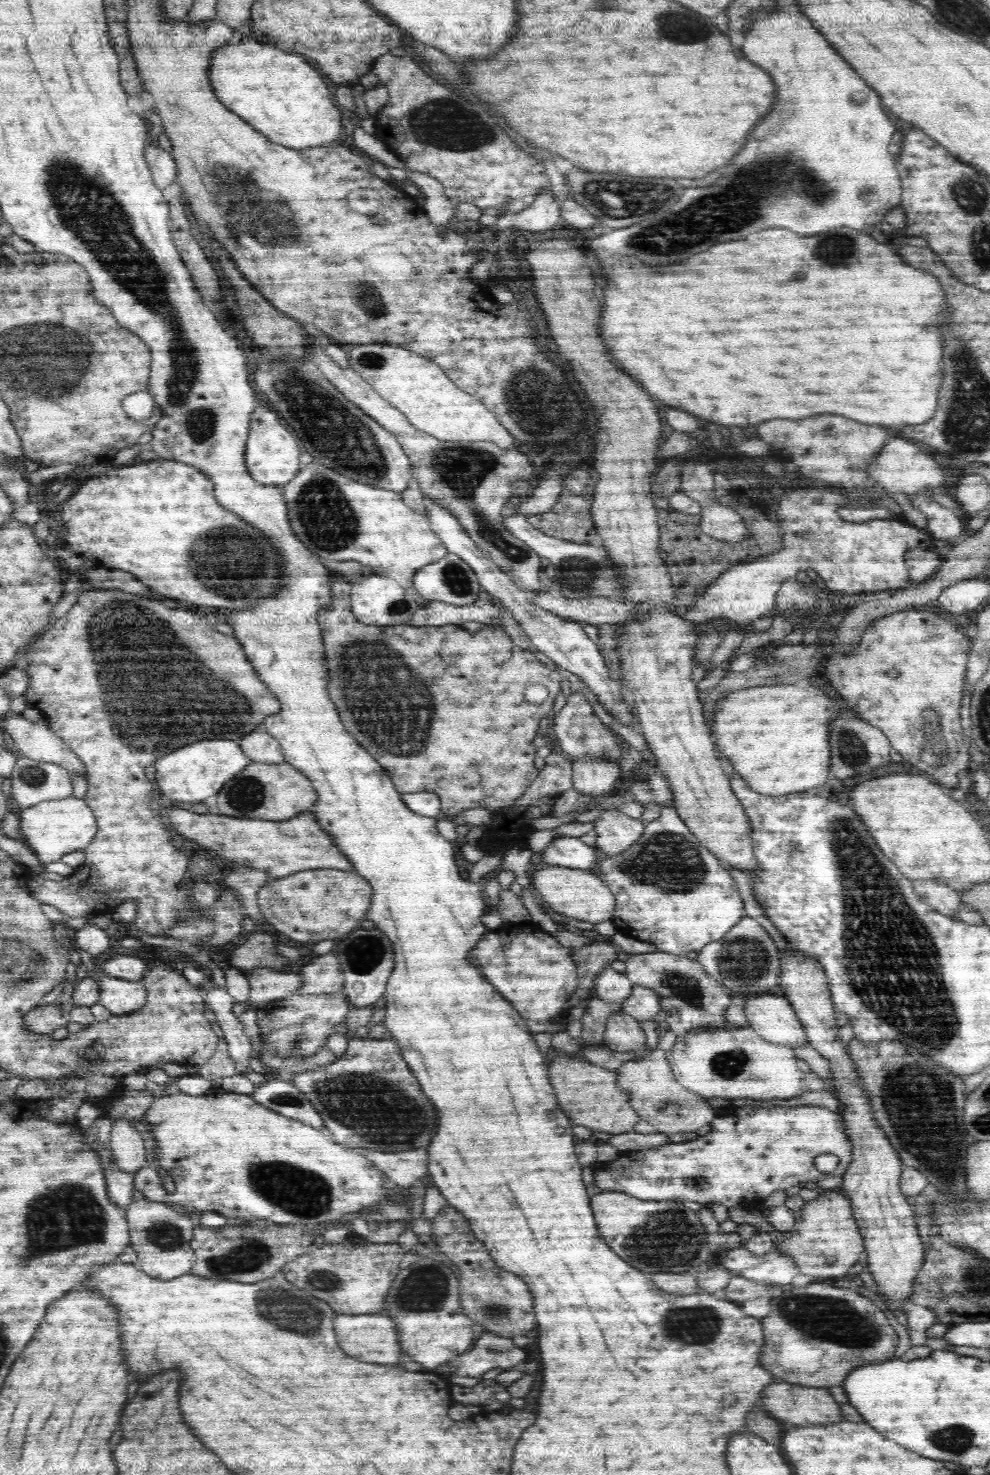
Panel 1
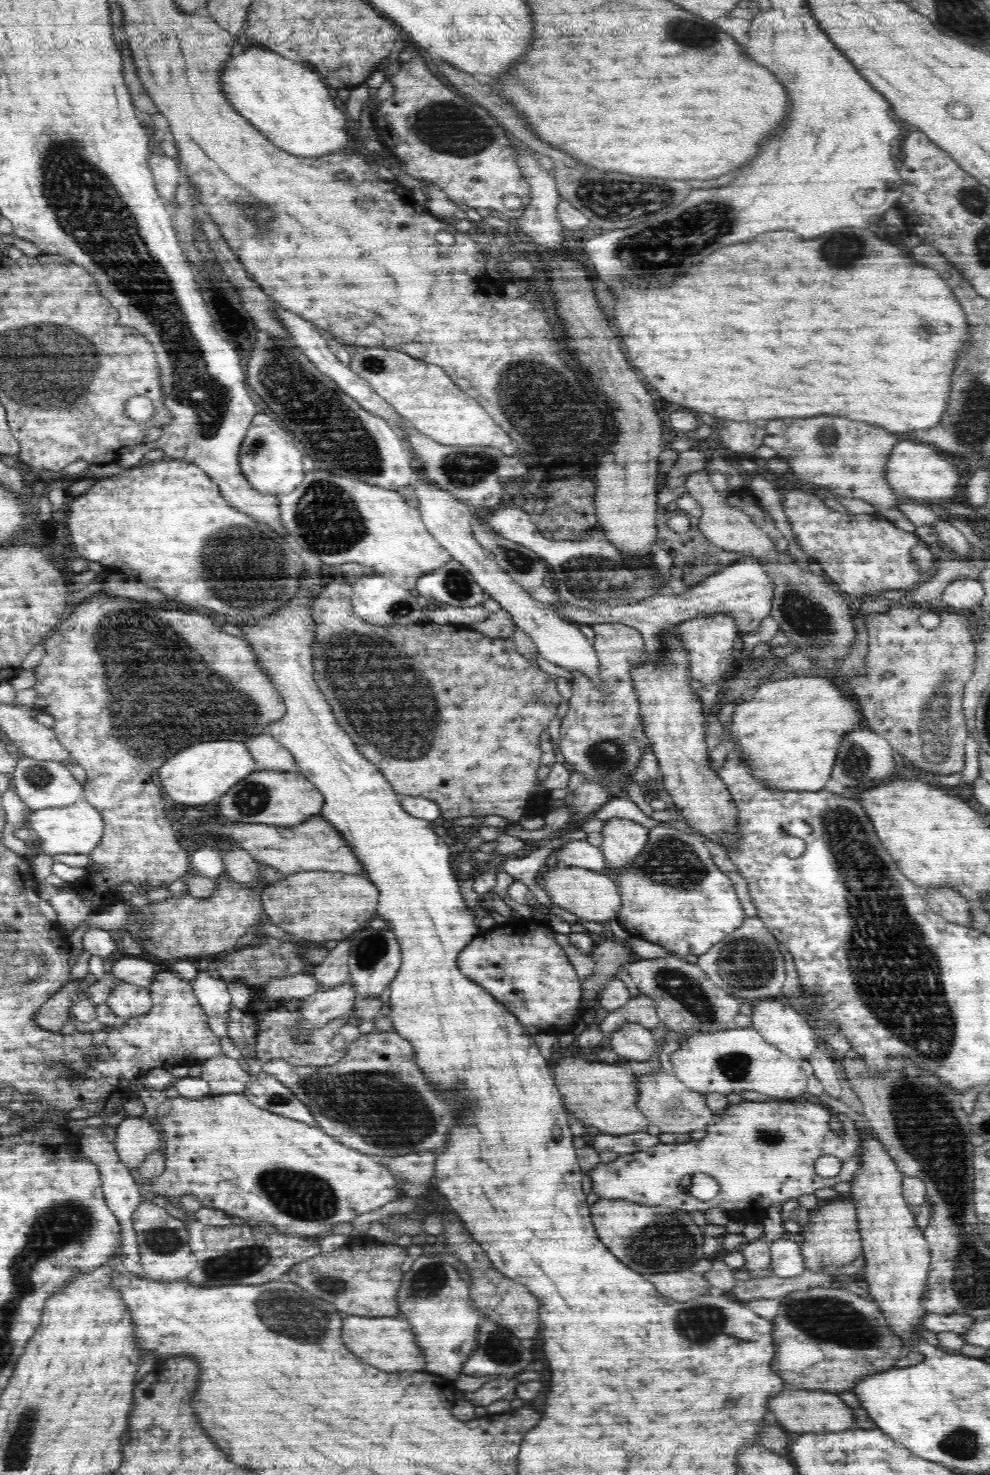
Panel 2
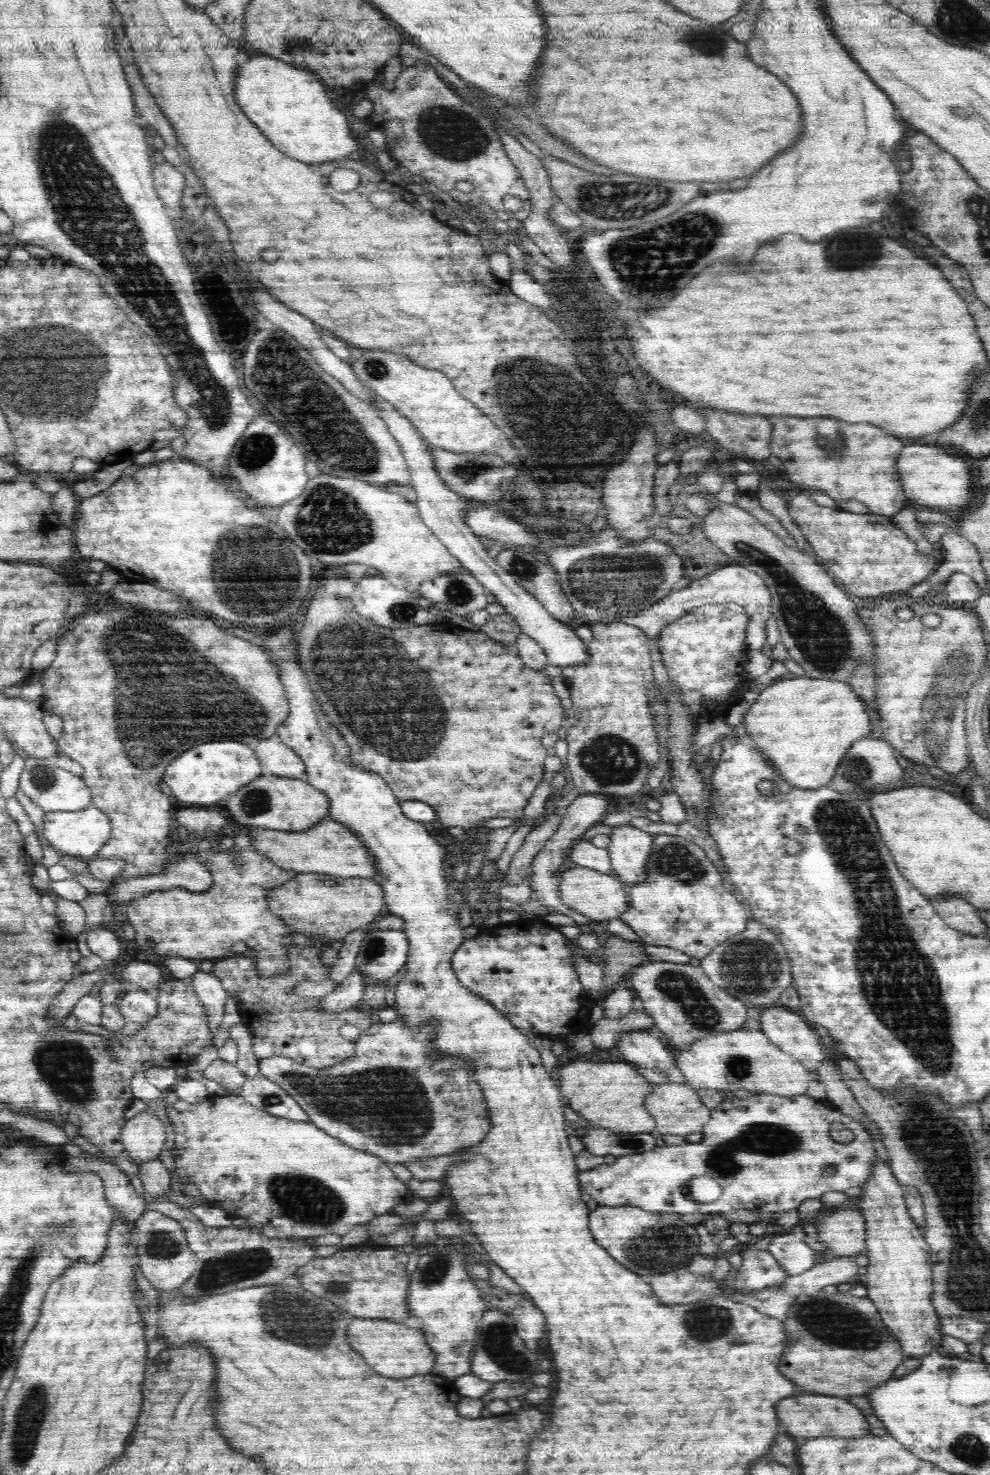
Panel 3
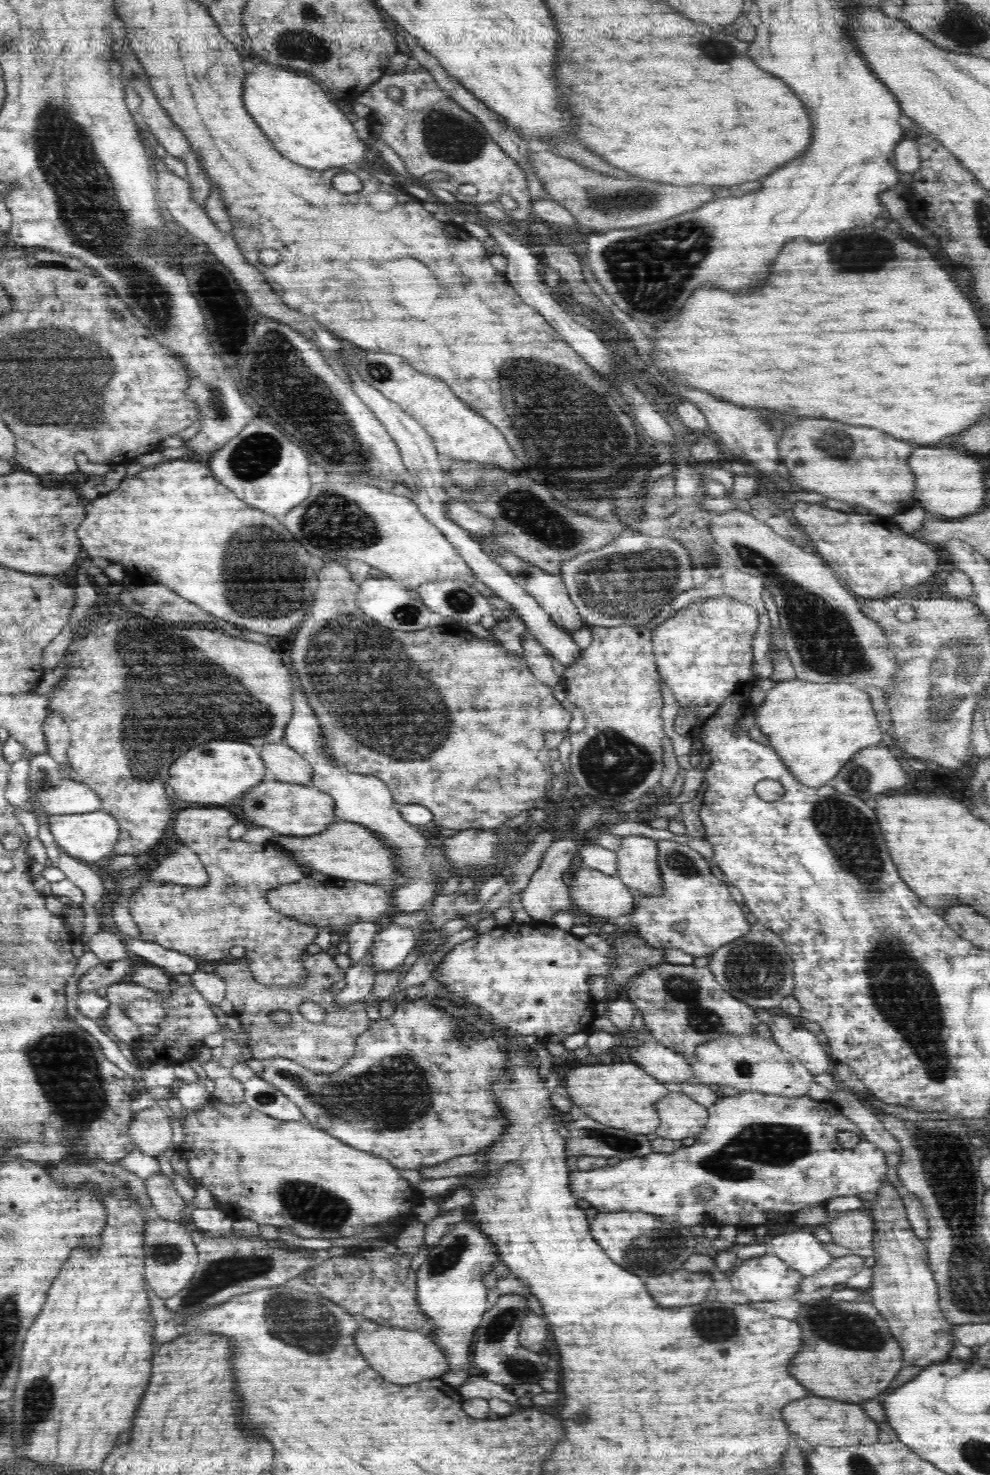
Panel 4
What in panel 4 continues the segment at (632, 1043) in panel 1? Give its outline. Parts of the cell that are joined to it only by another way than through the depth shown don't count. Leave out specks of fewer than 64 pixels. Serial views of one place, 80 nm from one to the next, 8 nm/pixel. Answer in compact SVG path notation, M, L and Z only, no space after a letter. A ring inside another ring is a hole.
M648 1036L645 1043L638 1048L630 1047L629 1054L646 1073L663 1082L689 1082L696 1084L689 1072L688 1059L671 1048L656 1042Z

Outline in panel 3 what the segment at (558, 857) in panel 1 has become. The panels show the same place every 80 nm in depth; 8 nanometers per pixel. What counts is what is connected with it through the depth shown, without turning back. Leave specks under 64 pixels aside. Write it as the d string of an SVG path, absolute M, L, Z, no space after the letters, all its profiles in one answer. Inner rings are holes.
M580 840L570 850L568 862L573 866L588 867L602 874L614 874L608 849L601 849L589 841Z

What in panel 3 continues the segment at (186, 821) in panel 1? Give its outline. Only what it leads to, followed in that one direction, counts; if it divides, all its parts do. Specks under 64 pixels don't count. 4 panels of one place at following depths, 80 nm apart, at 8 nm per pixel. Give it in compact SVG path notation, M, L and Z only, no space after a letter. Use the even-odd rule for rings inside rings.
M324 818L309 830L299 832L278 832L262 828L249 830L254 832L256 852L268 857L268 860L284 870L334 874L342 878L374 879L376 876L376 865L373 864L372 857L368 856L368 849L361 845L361 839L334 819Z

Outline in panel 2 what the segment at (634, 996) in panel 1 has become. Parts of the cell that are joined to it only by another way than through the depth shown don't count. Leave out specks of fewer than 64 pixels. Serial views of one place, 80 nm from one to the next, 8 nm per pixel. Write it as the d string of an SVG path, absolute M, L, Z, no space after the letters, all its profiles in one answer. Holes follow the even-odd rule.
M639 992L637 997L632 997L628 1002L616 1010L608 1013L604 1020L599 1022L599 1029L606 1039L610 1039L610 1034L620 1030L626 1024L640 1024L646 1029L654 1029L658 1026L660 1019L655 1009L654 999L650 995Z

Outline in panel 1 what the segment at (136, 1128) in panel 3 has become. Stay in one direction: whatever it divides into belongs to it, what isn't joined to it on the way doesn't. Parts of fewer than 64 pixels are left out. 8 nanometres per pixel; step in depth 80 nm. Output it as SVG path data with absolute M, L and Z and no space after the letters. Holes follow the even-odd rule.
M132 1120L115 1121L109 1139L112 1161L124 1171L134 1173L146 1166L146 1145L142 1133L132 1125Z

